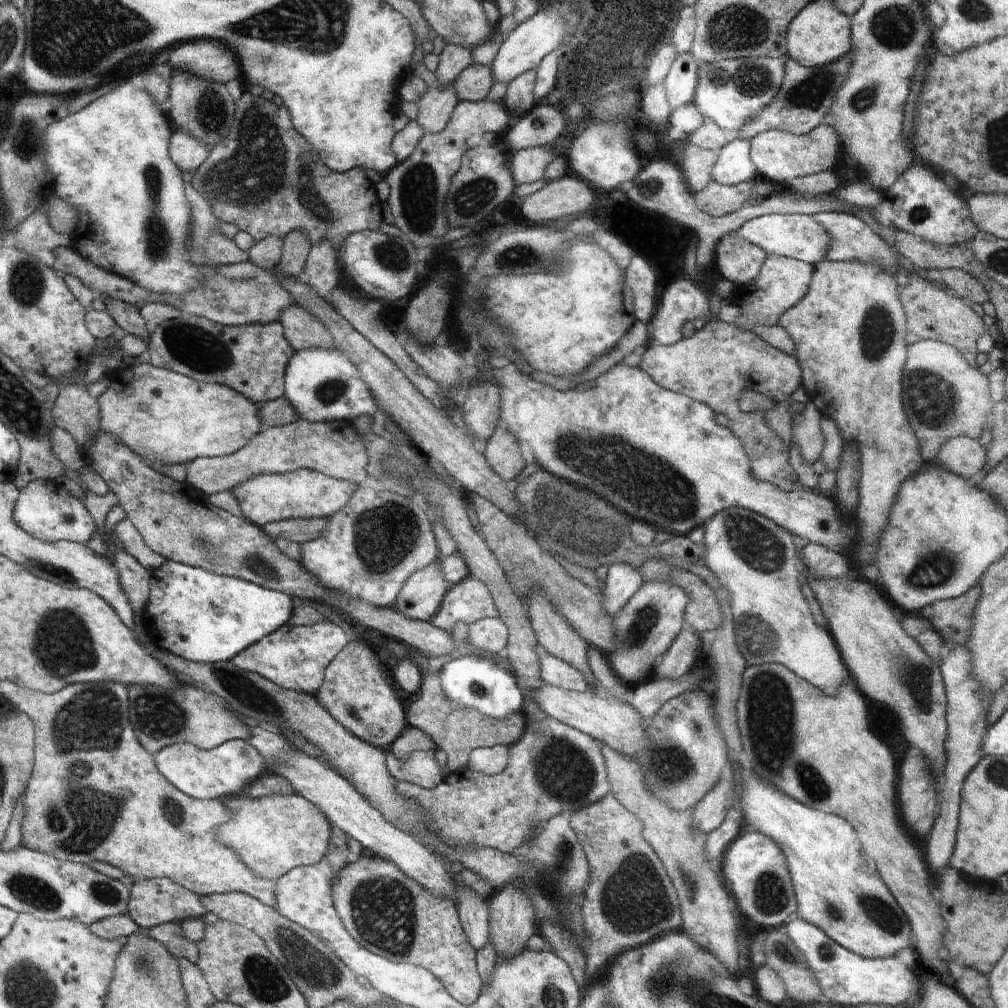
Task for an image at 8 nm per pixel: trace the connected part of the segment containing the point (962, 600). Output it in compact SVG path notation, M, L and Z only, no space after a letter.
M976 583L962 596L942 600L932 605L932 618L929 619L934 629L945 642L965 645L972 634L972 616L982 590Z

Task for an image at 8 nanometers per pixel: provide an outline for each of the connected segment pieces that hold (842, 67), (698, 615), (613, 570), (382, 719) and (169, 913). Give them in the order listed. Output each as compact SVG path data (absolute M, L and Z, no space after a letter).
M850 50L847 54L826 65L816 66L816 68L799 65L788 54L779 58L784 62L785 70L780 92L776 94L776 98L770 102L770 106L766 106L766 110L758 118L752 118L739 133L736 133L738 139L751 139L758 133L772 129L798 135L808 134L817 126L827 123L834 98L848 78L849 66L852 66L852 54L854 54L854 50Z
M678 567L672 568L670 579L676 586L682 586L682 590L688 592L688 604L684 610L685 625L703 635L720 628L722 610L718 598L714 596L714 587Z
M614 562L608 566L607 577L604 581L602 606L606 614L617 615L622 607L634 596L643 580L639 568L632 568L624 562Z
M354 637L327 666L324 682L315 694L338 724L351 735L376 748L387 750L408 727L406 713L390 677L374 650L357 637Z
M153 878L136 880L130 888L127 915L146 932L154 926L164 923L181 923L188 918L202 919L206 910L202 908L200 895L172 882L168 878Z

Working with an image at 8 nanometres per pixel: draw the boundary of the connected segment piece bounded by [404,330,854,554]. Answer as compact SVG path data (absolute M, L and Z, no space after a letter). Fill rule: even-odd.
M408 330L405 331L409 337L404 350L410 355L412 360L415 360L422 366L428 378L432 378L432 380L440 386L441 390L444 390L444 388L448 390L448 388L458 386L458 384L462 384L462 382L465 383L465 388L467 388L469 384L476 382L476 380L482 380L482 378L484 378L484 380L490 380L490 378L494 378L496 384L498 384L498 388L500 388L500 423L504 424L506 430L508 430L510 434L514 434L515 438L518 438L520 442L526 442L533 454L533 460L538 462L540 468L546 470L548 474L556 476L556 478L562 478L568 482L572 482L572 484L578 484L578 486L582 486L582 488L586 488L586 490L598 494L602 500L610 502L616 510L624 512L624 514L630 516L630 518L644 520L644 522L656 526L660 531L670 532L670 534L673 535L686 536L689 532L692 532L694 528L705 526L706 520L712 518L712 516L720 512L720 510L726 510L726 508L732 507L742 507L773 520L778 523L778 526L782 526L782 528L789 530L794 536L800 536L802 539L808 540L808 543L822 544L838 554L840 554L840 550L846 550L848 544L850 544L852 538L854 538L854 528L850 528L850 526L846 526L846 524L842 522L842 518L840 518L840 514L838 514L840 508L833 497L830 498L830 496L827 496L824 492L819 492L816 488L810 489L804 486L790 490L790 492L784 492L784 490L780 490L780 488L773 484L762 482L762 480L756 480L754 476L750 478L750 460L748 460L748 456L744 454L744 448L742 448L740 440L732 434L732 431L728 427L716 422L717 414L714 414L706 404L702 404L701 402L688 398L686 395L675 393L674 391L658 386L650 376L647 376L642 368L626 366L619 363L597 377L593 382L587 383L585 387L578 386L566 391L560 391L552 388L552 386L538 382L528 374L521 372L514 362L510 362L510 364L502 368L496 367L494 370L490 370L488 374L485 372L478 372L476 366L468 366L468 364L465 364L462 356L454 352L449 346L444 346L436 342L432 342L430 346L428 346L428 344L422 344L422 342L420 342L418 338L414 338Z

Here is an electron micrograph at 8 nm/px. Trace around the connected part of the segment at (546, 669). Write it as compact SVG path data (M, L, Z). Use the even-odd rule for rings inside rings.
M553 656L540 658L540 678L544 683L571 691L593 693L599 690L595 686L590 686L586 678L568 662Z

